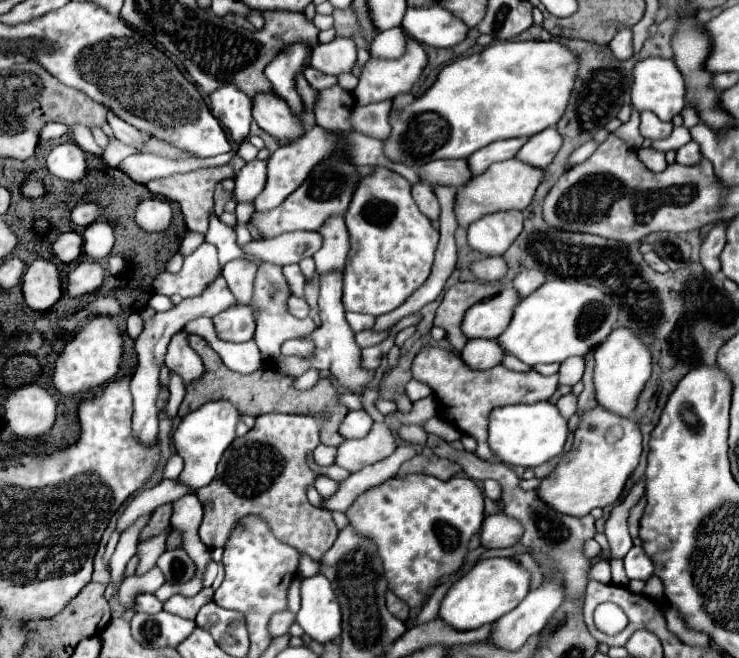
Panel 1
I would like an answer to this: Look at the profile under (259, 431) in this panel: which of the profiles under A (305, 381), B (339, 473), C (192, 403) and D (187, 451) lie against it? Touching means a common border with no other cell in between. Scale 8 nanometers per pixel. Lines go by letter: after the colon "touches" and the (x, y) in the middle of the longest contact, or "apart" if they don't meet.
A: apart
B: touches (312, 467)
C: touches (303, 414)
D: touches (216, 466)

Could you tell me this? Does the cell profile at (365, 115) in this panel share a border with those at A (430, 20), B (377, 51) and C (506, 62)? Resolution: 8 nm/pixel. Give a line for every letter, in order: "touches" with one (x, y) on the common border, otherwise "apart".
A: apart
B: apart
C: touches (389, 125)

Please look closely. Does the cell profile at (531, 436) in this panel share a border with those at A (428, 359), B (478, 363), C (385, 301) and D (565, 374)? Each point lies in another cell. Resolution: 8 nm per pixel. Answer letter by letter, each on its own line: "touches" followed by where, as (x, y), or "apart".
A: touches (488, 420)
B: apart
C: apart
D: apart

